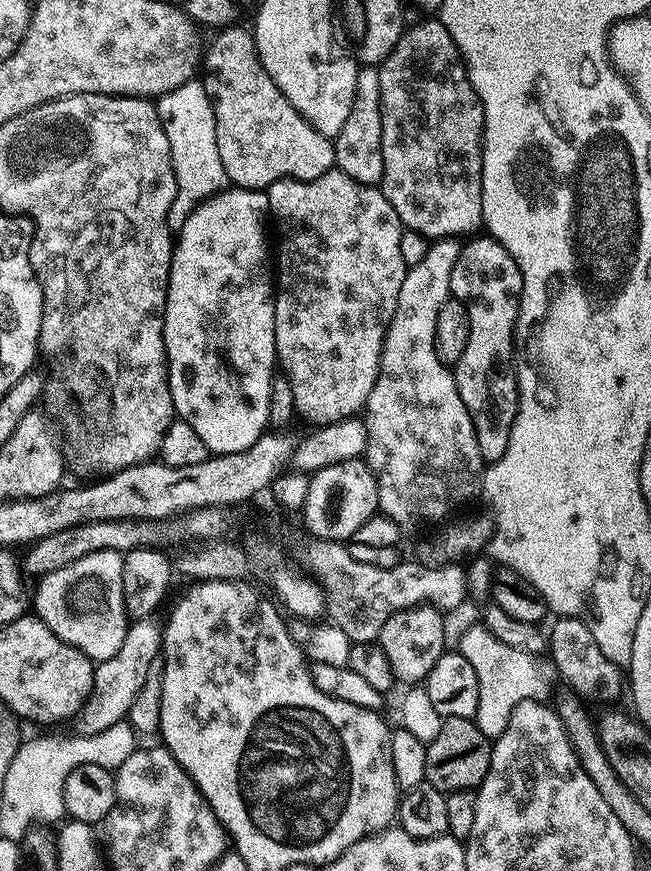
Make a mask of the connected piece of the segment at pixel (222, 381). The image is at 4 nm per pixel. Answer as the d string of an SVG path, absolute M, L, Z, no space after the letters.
M225 187L209 200L205 200L188 215L186 222L178 229L174 240L170 274L168 275L168 293L166 294L166 310L164 311L164 349L168 359L168 385L172 395L172 407L175 415L194 426L198 438L206 442L209 453L234 454L238 450L246 450L246 446L254 446L258 438L269 427L270 390L274 369L277 367L276 343L274 342L274 272L270 267L270 248L268 252L268 236L264 233L264 223L270 220L268 210L268 193L254 188Z

